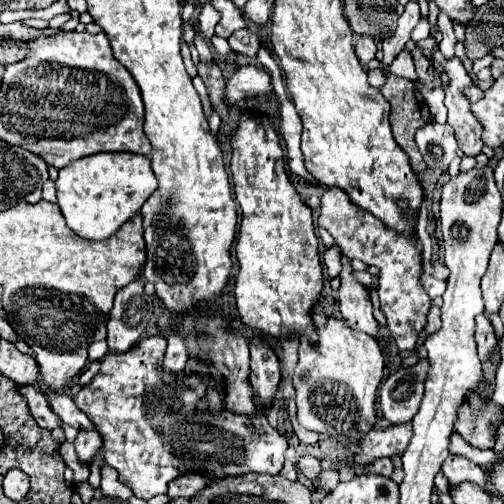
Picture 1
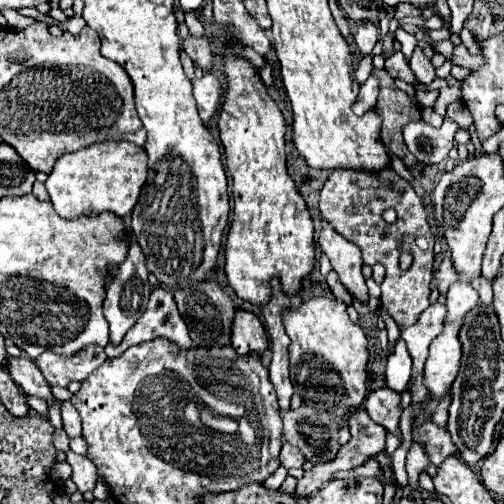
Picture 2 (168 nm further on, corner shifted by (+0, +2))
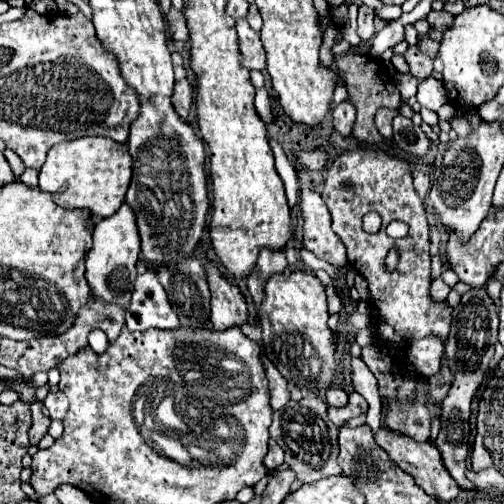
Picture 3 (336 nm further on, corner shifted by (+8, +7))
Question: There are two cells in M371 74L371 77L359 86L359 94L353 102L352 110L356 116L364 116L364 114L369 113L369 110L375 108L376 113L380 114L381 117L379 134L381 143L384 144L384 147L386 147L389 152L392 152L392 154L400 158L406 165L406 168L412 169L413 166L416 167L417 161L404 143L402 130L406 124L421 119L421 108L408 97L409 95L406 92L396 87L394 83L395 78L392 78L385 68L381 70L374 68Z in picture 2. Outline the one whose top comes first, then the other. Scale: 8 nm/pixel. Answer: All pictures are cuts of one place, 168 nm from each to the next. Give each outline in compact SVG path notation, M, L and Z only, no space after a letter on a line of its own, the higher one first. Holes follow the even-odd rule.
M374 68L371 74L379 81L379 94L374 108L381 117L381 143L389 152L400 158L406 168L412 169L413 166L416 167L417 161L404 143L402 130L406 124L421 119L421 108L406 92L396 87L395 78L392 78L385 68Z
M375 76L369 77L364 84L359 86L359 94L357 99L353 102L352 110L356 116L364 116L373 110L377 104L377 97L379 94L379 81Z

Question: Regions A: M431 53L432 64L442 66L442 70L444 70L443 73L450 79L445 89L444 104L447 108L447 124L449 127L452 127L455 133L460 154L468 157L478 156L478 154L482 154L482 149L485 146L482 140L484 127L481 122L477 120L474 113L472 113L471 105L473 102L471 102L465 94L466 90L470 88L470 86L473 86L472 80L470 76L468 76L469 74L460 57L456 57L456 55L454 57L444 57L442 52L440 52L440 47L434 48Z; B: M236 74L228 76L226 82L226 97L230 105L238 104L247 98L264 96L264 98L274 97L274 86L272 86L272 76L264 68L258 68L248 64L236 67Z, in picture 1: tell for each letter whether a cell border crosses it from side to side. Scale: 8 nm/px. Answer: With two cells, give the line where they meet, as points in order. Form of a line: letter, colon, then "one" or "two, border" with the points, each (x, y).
A: one
B: one

